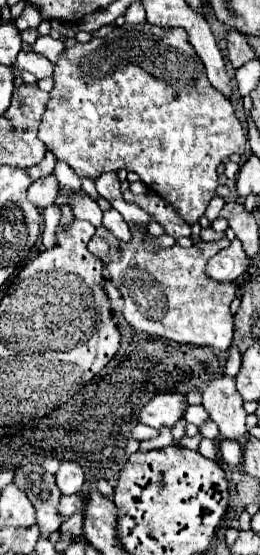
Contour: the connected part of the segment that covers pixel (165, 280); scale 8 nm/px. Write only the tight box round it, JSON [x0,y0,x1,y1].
[88,226,236,350]

